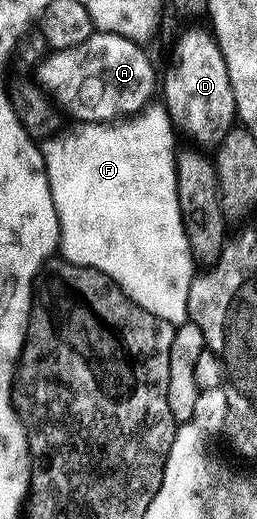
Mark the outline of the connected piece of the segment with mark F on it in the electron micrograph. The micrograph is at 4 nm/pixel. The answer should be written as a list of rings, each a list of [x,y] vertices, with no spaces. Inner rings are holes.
[[[157,102],[151,103],[145,110],[137,113],[133,118],[123,119],[121,122],[86,122],[81,125],[79,132],[72,132],[68,136],[57,135],[41,145],[42,159],[46,162],[46,177],[52,190],[52,202],[56,206],[58,225],[60,226],[60,256],[61,259],[100,270],[110,280],[121,288],[122,292],[132,302],[144,306],[148,314],[156,314],[156,318],[164,318],[175,326],[187,323],[188,290],[192,278],[196,274],[196,257],[190,251],[190,243],[182,225],[182,215],[178,205],[178,191],[176,190],[176,174],[174,173],[174,130],[170,126],[172,116],[165,107],[161,108]]]

